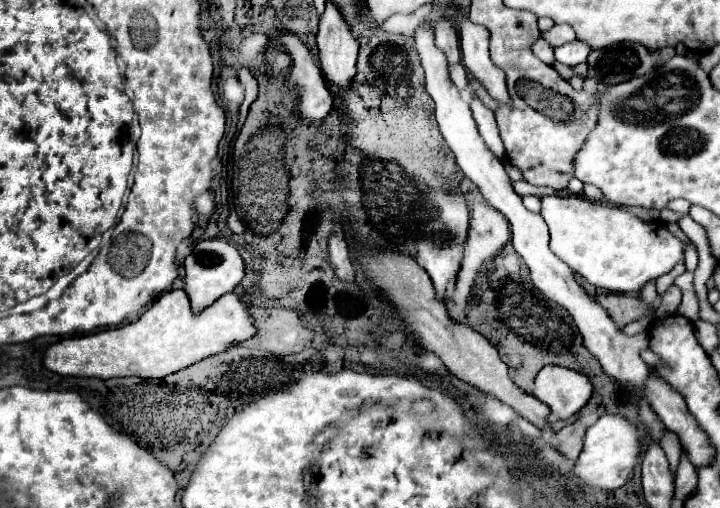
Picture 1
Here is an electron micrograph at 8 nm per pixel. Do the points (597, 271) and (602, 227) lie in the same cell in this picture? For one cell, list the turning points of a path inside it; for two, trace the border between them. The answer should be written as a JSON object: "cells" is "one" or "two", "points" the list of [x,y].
{"cells":"one","points":[[604,249]]}

